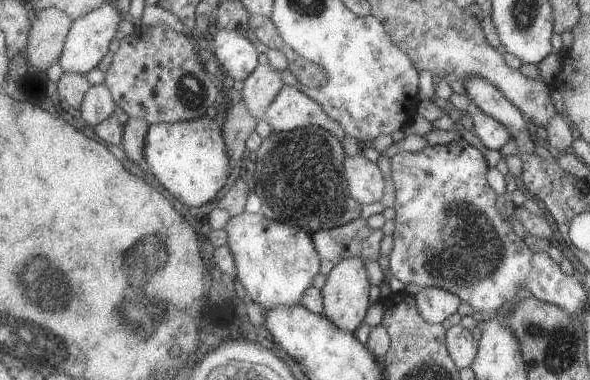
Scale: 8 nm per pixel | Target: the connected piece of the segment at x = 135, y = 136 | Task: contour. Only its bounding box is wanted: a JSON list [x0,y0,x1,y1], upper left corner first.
[122,116,151,174]

